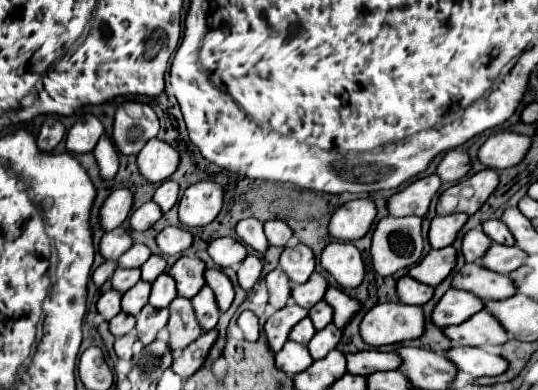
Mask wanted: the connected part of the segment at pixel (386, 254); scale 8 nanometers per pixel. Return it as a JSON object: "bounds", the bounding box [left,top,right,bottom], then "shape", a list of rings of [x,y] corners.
{"bounds":[371,216,421,276],"shape":[[[385,216],[377,222],[371,240],[371,262],[377,274],[389,276],[421,260],[421,218]]]}

